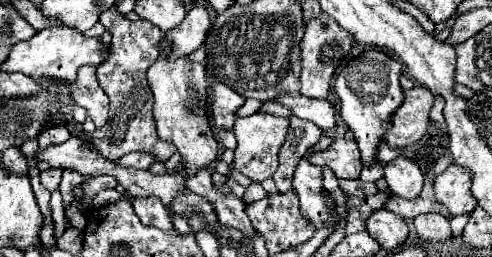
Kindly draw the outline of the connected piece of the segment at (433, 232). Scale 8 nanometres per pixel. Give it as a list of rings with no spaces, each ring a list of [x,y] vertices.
[[[440,213],[418,215],[414,219],[414,227],[416,227],[416,233],[420,235],[420,239],[424,239],[424,241],[446,241],[448,237],[452,237],[450,223]]]

